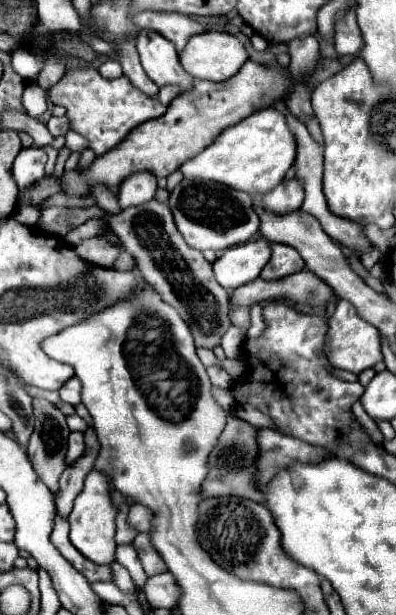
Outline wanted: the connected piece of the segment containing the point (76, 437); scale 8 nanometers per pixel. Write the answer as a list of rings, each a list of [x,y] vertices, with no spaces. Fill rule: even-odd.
[[[71,432],[69,434],[69,446],[67,446],[67,456],[65,456],[65,464],[75,464],[75,460],[79,460],[79,456],[83,454],[85,444],[83,444],[83,432]]]

